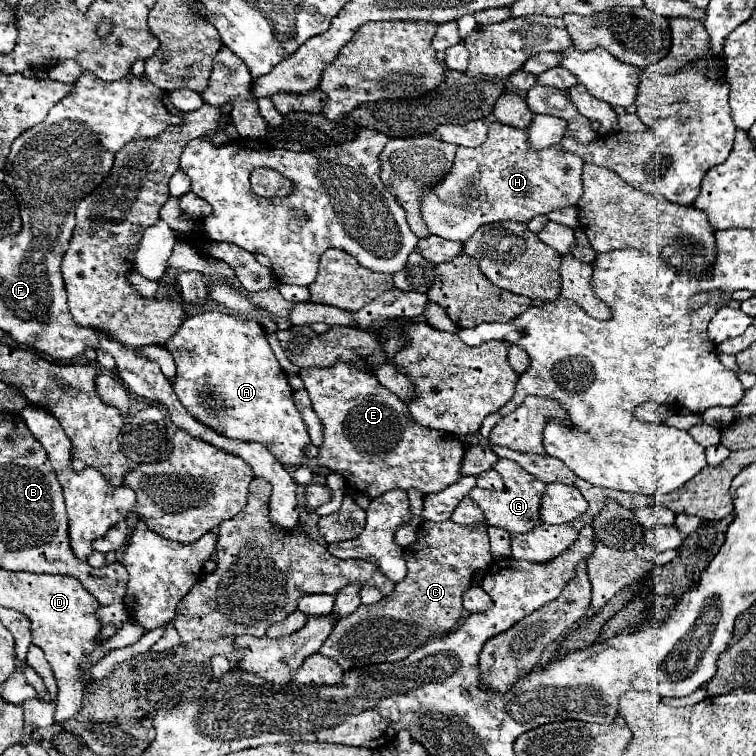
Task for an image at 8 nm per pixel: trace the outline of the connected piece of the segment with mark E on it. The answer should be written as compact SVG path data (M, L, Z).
M337 362L327 370L301 370L299 376L323 424L323 444L319 446L317 464L339 472L351 492L377 498L395 488L405 492L417 488L421 494L433 494L463 478L461 464L467 444L453 434L417 426L407 404L381 386L373 374Z

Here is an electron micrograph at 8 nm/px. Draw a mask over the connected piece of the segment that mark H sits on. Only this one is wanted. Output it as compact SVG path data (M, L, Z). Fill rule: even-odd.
M495 122L489 128L489 136L481 146L457 148L453 170L445 176L443 182L439 182L439 186L435 186L435 190L423 196L423 204L421 204L423 220L427 222L433 234L445 240L459 240L459 242L473 236L473 232L481 224L505 222L505 220L525 224L529 218L549 214L559 208L577 206L583 194L582 172L583 160L577 158L575 154L561 150L561 146L551 146L541 152L531 152L527 146L527 130L511 128L511 126Z

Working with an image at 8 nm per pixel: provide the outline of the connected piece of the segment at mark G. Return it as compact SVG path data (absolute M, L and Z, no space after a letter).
M501 458L495 464L495 470L503 476L505 488L500 491L490 491L475 486L469 496L479 504L479 508L483 510L483 516L487 518L487 522L491 526L499 526L503 530L507 530L509 534L525 534L529 530L533 530L535 526L541 524L541 498L543 498L543 490L545 484L541 480L537 480L535 476L527 474L523 468L515 461Z

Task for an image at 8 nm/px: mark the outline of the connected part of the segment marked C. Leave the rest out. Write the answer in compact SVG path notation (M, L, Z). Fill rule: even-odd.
M425 520L417 530L415 544L403 550L407 576L395 590L377 604L361 604L351 616L339 620L319 648L319 654L335 660L343 670L353 670L379 662L397 662L435 636L449 634L463 616L461 594L471 586L475 570L487 570L493 556L489 552L487 526L459 526L451 520Z

